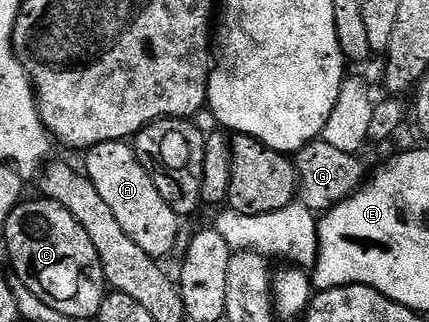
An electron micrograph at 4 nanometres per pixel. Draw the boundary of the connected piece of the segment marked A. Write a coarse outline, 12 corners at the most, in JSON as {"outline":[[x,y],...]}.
{"outline":[[133,146],[89,148],[84,173],[120,229],[153,259],[178,243],[180,216]]}

